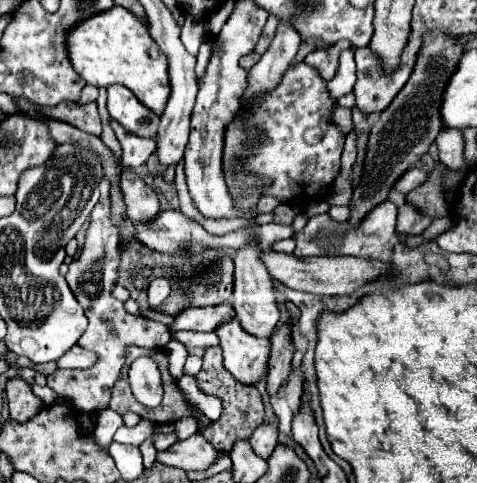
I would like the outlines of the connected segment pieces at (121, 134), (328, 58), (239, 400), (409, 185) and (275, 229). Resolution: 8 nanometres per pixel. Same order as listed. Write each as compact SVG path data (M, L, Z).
M112 120L112 130L116 132L116 138L122 144L122 166L124 168L136 168L146 164L150 154L156 150L156 142L150 138L142 138L138 134L128 134L122 124Z
M338 40L336 44L332 44L330 48L326 50L316 50L316 52L310 52L306 56L306 64L314 66L318 70L318 74L324 78L324 80L332 80L334 74L336 74L336 68L338 68L338 54L346 48L350 48L352 44L348 40Z
M206 348L204 352L204 364L202 370L196 376L196 384L204 394L212 394L216 398L222 400L222 416L216 422L210 422L206 428L200 430L200 434L220 452L228 452L234 444L234 440L240 438L248 438L254 428L264 420L264 406L262 406L262 398L258 394L256 388L238 384L234 380L234 376L230 376L230 372L226 372L224 364L222 364L222 350L220 348Z
M414 166L414 168L410 168L410 172L404 174L402 180L398 180L398 184L394 186L394 190L406 194L406 192L410 192L410 190L422 186L426 180L428 180L428 174L426 174L424 170L420 170L418 166Z
M264 224L264 226L258 226L254 232L258 234L258 242L264 250L268 250L280 238L294 236L294 228L292 226L282 226L282 224Z

